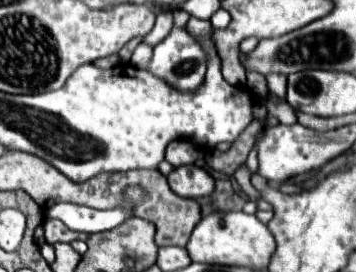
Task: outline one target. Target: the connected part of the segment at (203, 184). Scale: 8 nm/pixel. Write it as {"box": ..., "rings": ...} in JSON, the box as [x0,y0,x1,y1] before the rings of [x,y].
{"box":[168,165,214,199],"rings":[[[182,165],[168,175],[168,185],[180,197],[198,199],[214,191],[214,177],[196,165]]]}

